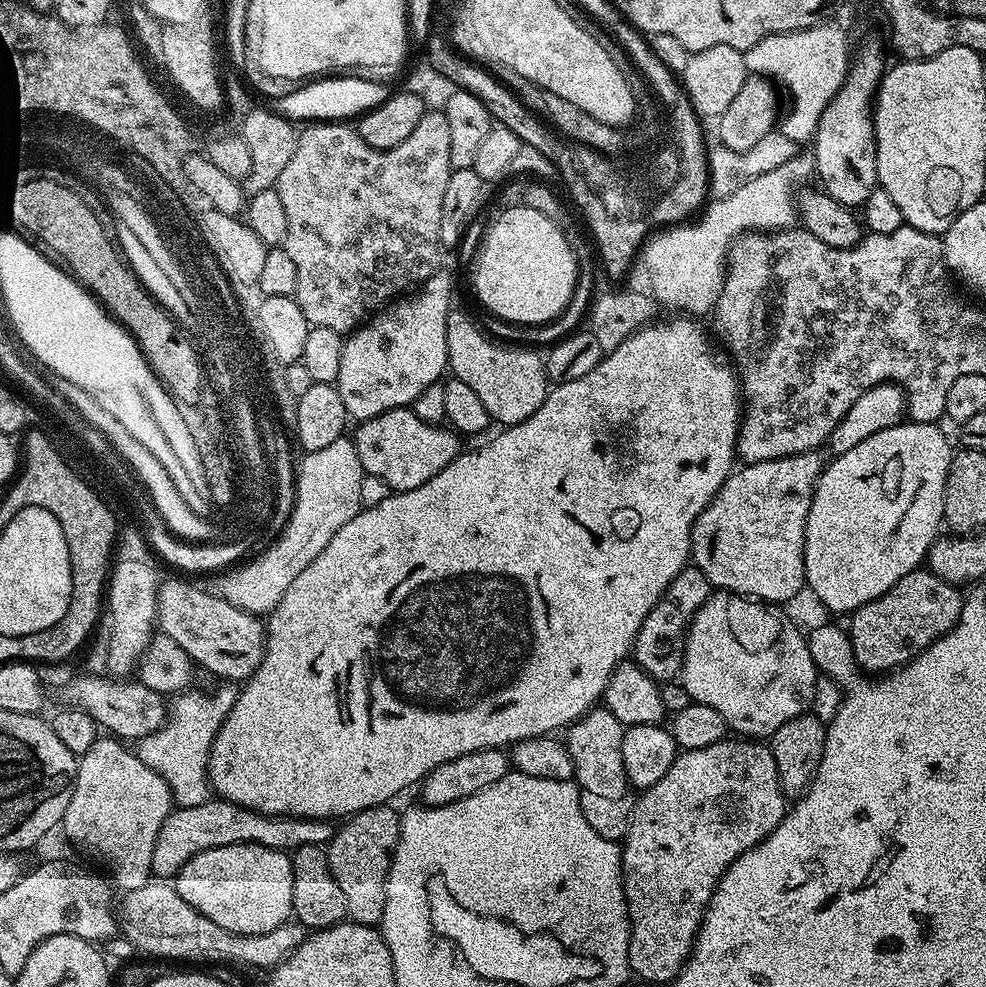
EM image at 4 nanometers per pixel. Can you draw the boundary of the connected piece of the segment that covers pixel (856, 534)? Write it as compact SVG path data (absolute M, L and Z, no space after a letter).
M901 422L890 426L890 430L878 430L878 434L870 434L866 442L858 442L854 450L846 450L846 454L829 459L826 467L820 473L816 482L816 491L812 493L810 514L806 518L806 534L804 535L804 579L806 587L814 590L818 598L828 607L829 613L853 613L857 608L866 606L874 598L886 594L898 578L906 578L906 574L917 571L925 563L932 543L938 539L944 524L944 491L946 490L946 474L950 470L950 462L954 455L954 448L948 445L944 432L936 424L917 424L915 422Z

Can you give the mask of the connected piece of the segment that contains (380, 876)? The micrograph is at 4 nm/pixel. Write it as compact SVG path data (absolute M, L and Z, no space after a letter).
M379 804L361 812L355 812L343 821L341 828L333 831L331 840L326 845L330 874L334 874L334 882L342 889L346 898L347 919L354 924L379 925L382 914L386 910L386 882L388 871L392 865L392 853L396 851L396 843L400 837L401 813L395 812L388 804Z

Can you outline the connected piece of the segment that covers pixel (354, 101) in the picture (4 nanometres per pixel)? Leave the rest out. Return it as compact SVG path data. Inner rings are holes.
M336 74L307 81L286 97L271 99L268 104L269 111L293 122L344 122L352 117L358 118L388 99L390 90L382 84L356 76L359 75Z

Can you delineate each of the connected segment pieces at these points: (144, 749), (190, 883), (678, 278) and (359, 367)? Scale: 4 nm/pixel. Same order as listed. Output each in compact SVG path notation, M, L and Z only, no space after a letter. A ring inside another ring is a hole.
M224 682L219 685L213 696L204 692L189 690L179 693L171 701L164 725L145 740L139 741L138 755L142 762L155 774L160 775L172 792L176 808L186 806L202 806L210 798L208 783L208 755L212 749L214 738L228 717L228 711L234 706L238 695L235 683Z
M231 844L218 846L214 850L202 850L174 877L177 894L194 910L198 910L210 922L218 922L222 930L230 930L234 934L254 936L266 934L278 926L289 923L292 916L292 895L294 894L294 874L292 858L287 851L279 848L267 848L261 844Z
M797 154L782 162L778 169L750 178L732 194L713 199L691 222L673 224L652 233L644 241L647 247L645 260L656 292L660 295L661 305L665 309L677 308L677 313L687 314L692 318L703 317L703 312L711 313L724 285L728 251L734 241L749 230L793 227L798 220L794 197L798 189L807 185L811 181L808 179L813 179L813 176L813 157Z
M437 270L411 294L377 311L345 339L342 346L342 367L338 370L335 385L342 394L342 402L353 421L363 422L383 412L411 405L412 401L418 398L418 394L426 390L426 386L437 383L449 371L446 322L453 307L452 276L444 271Z

